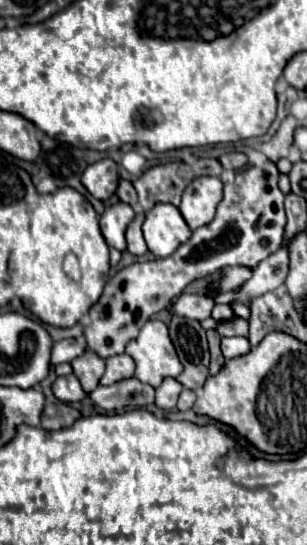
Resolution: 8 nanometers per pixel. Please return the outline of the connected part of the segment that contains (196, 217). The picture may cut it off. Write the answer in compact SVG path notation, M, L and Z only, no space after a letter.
M212 176L196 178L184 190L182 204L180 204L180 212L182 212L184 220L188 222L188 226L192 230L196 230L196 228L212 222L220 198L222 198L220 178L212 178Z

